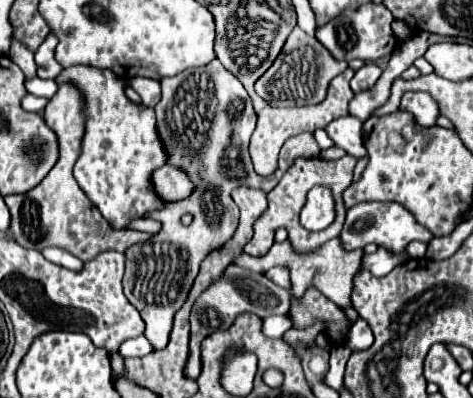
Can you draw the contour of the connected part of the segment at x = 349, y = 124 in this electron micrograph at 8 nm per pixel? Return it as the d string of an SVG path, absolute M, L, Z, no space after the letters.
M354 116L334 120L332 124L326 126L326 132L336 142L336 146L346 150L356 160L362 160L366 156L366 148L362 142L362 122L356 120Z

